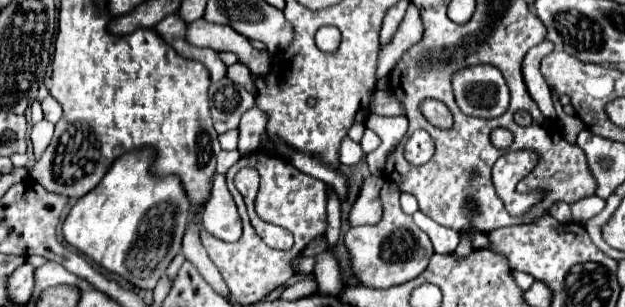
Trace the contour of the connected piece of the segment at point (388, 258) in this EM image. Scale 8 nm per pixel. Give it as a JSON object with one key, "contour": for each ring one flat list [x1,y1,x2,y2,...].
{"contour":[[386,181,380,191,380,201,382,201,382,209,384,209,382,221,372,227,354,227,344,237,344,247,350,255,352,275,364,287,388,289,394,285,402,285,402,283,418,277,426,269,428,259,434,253,426,233,422,233,414,225,412,217,400,209,398,197,400,197,400,189,392,181]]}

